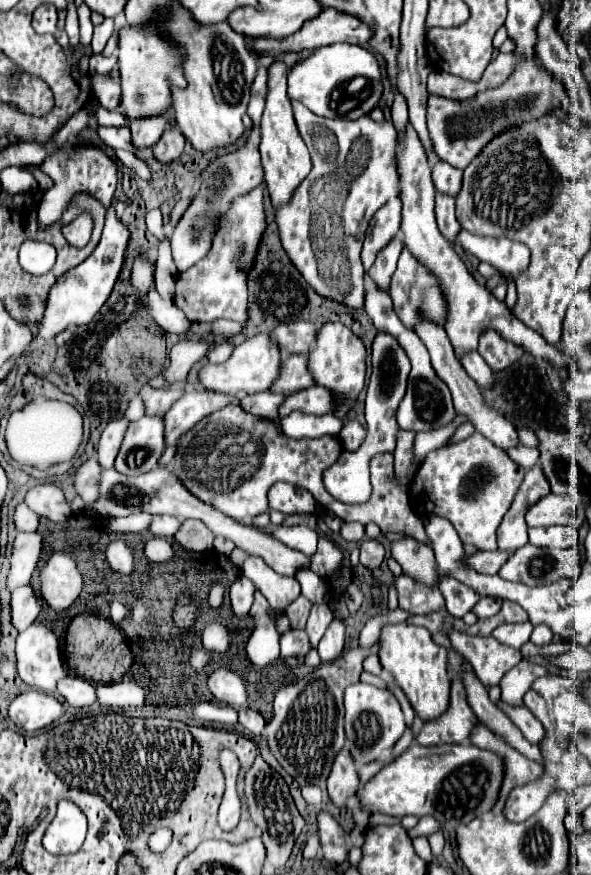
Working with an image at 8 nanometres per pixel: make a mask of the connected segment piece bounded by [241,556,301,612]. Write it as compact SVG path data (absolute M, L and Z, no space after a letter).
M251 556L241 566L243 574L253 580L253 584L261 590L261 594L269 600L270 608L275 612L283 612L299 596L301 586L295 578L281 576L273 572L261 558Z

